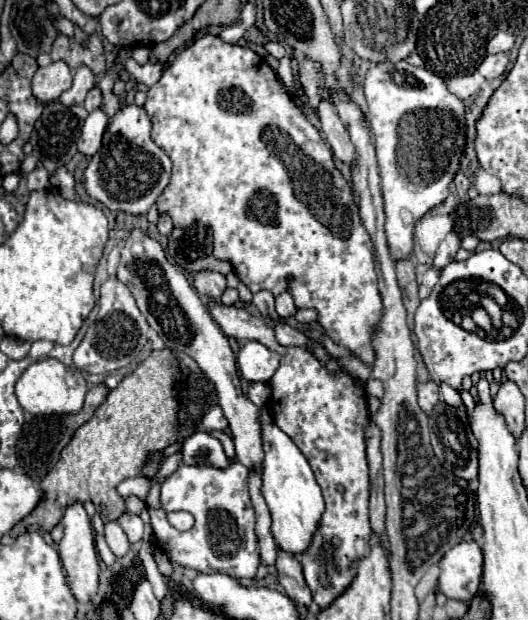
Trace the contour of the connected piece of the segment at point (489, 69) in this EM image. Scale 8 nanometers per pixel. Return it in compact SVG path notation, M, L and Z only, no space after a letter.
M496 53L496 55L488 55L480 63L478 71L486 79L496 79L496 77L500 77L506 71L506 67L508 67L508 55L506 53Z

